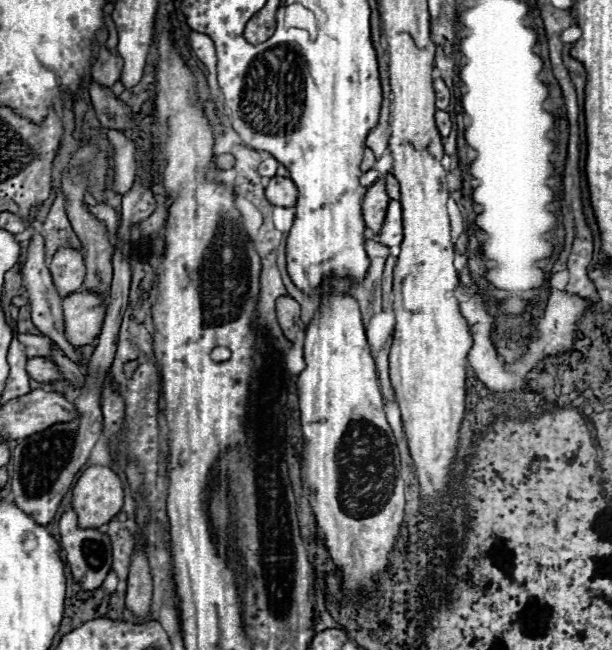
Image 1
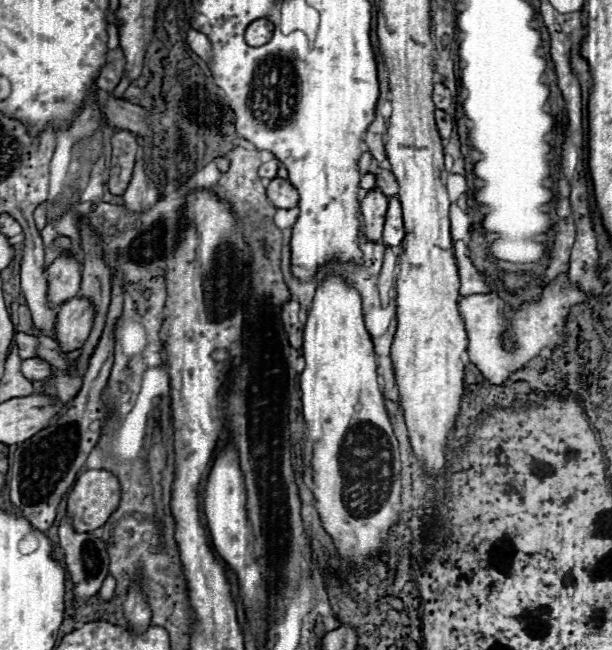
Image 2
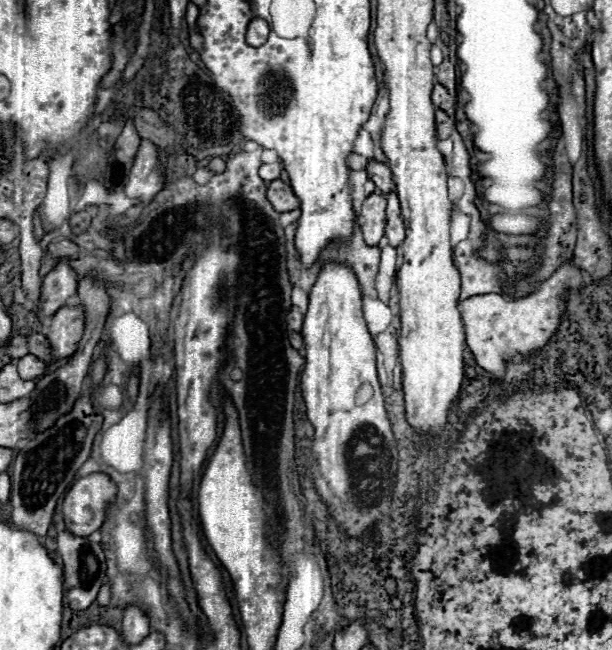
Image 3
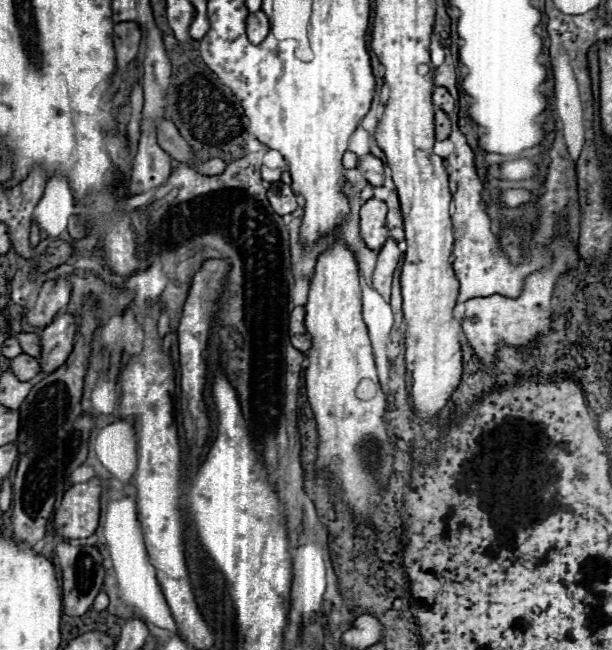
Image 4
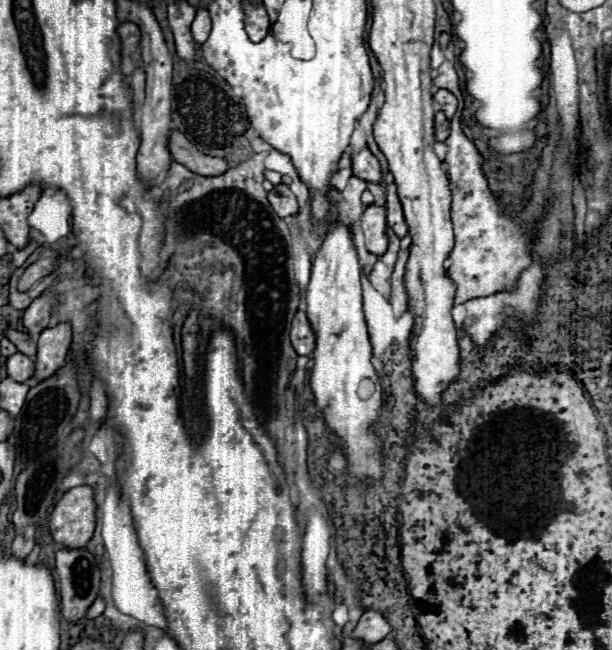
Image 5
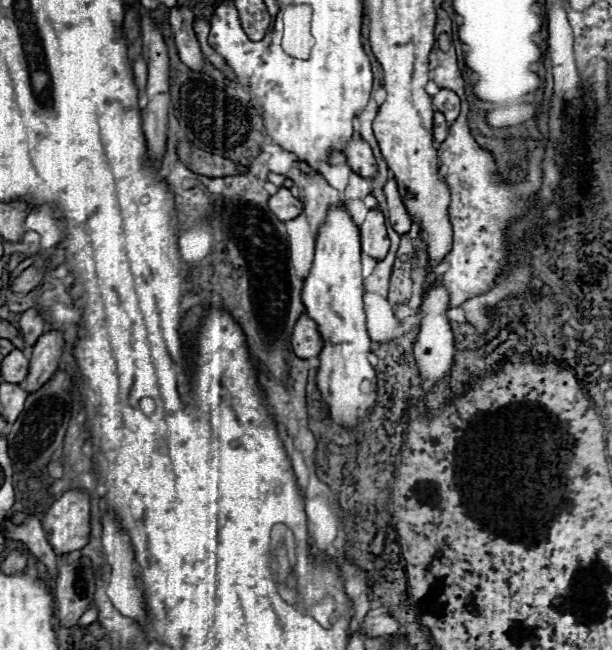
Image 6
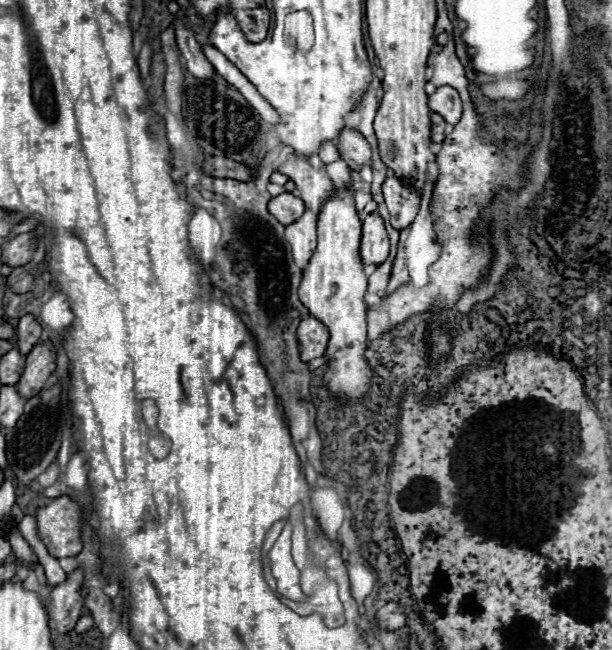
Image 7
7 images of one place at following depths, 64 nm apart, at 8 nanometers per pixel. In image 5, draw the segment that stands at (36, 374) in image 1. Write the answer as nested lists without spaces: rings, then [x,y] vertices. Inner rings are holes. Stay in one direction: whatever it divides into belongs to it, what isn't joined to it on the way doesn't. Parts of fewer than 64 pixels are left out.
[[[20,352],[8,356],[8,360],[6,360],[8,378],[12,378],[16,382],[26,382],[32,376],[32,372],[34,372],[34,362],[28,356],[24,356]]]

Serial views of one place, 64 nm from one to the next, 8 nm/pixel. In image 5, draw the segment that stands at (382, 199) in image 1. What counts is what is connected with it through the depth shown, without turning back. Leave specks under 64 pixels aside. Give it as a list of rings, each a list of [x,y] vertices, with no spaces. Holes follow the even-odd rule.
[[[368,206],[362,216],[362,230],[366,236],[366,250],[370,254],[382,256],[388,248],[386,236],[386,208],[384,206]]]

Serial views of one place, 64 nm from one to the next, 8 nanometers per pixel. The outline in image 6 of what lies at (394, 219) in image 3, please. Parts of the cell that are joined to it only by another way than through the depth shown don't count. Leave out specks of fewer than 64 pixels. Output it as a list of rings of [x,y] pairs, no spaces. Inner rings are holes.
[[[388,180],[384,186],[384,196],[388,202],[388,210],[390,210],[390,224],[398,234],[406,234],[412,226],[412,216],[402,200],[402,196],[398,194],[398,186],[396,180]]]

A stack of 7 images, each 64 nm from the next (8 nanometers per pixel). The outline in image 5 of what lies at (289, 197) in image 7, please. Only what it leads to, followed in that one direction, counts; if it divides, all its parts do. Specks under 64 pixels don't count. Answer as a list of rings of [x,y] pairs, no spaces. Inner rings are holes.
[[[278,184],[274,186],[272,192],[268,192],[268,200],[274,208],[274,212],[280,216],[280,218],[288,218],[288,216],[294,216],[298,212],[298,202],[296,202],[296,196],[290,192],[288,186],[284,184]]]

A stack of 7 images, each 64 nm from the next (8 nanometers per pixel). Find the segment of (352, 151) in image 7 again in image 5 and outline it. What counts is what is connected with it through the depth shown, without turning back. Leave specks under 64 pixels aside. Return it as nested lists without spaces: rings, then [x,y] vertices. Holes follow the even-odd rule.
[[[362,148],[358,152],[352,154],[352,170],[358,178],[366,180],[366,182],[380,182],[382,174],[380,174],[380,164],[378,160],[372,156],[372,152],[368,148]]]

